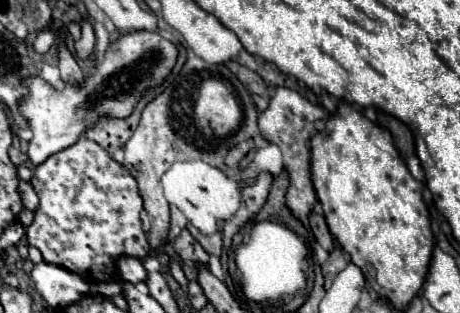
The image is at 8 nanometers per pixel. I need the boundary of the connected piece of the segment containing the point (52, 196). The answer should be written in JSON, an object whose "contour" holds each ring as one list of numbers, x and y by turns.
{"contour":[[79,139,75,145,51,155,33,169,31,185,39,195,39,207,25,235,47,263,65,267,87,283,99,283,113,279,121,255,141,259,149,253,139,221,143,201,137,183,97,143]]}

